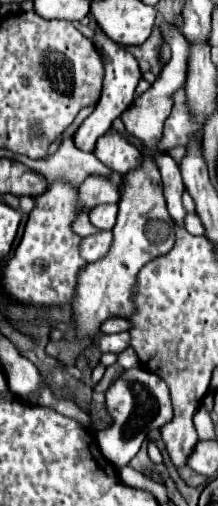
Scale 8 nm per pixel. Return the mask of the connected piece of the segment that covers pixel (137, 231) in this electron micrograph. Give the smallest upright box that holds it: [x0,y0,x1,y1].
[76,155,176,337]

